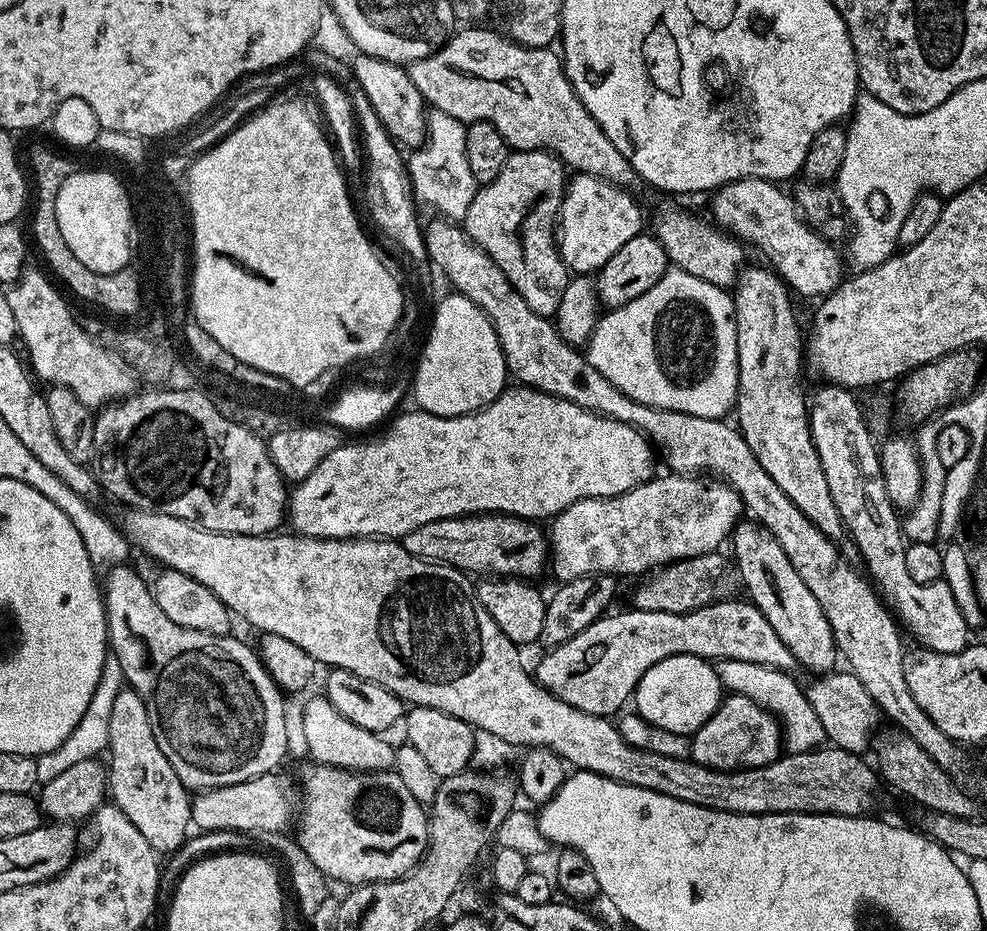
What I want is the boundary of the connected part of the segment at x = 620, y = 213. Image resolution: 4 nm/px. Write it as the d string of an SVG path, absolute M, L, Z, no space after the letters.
M576 174L567 181L555 234L560 257L569 273L599 272L623 244L645 231L644 212L632 194L629 189L611 184L599 176Z

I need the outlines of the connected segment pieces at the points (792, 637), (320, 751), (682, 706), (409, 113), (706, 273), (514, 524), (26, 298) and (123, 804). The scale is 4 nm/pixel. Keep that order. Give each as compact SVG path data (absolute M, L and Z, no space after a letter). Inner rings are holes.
M751 518L741 519L730 537L731 555L738 573L739 583L746 591L747 599L751 600L762 614L766 614L766 622L774 626L778 638L786 642L790 654L794 654L797 665L802 669L809 668L812 674L823 674L833 671L838 664L838 653L834 634L830 630L830 622L826 614L822 614L822 606L818 606L818 598L810 594L806 582L794 570L790 558L778 546L778 538L770 534Z
M323 694L312 696L304 704L304 713L300 716L300 732L304 735L304 744L313 761L317 764L329 764L335 768L345 768L351 772L382 772L393 767L396 748L379 732L362 730L354 726Z
M671 656L642 674L634 693L634 708L654 726L691 737L718 710L721 699L720 676L709 661L702 656Z
M363 54L351 61L353 78L366 92L370 105L381 119L382 126L396 144L408 150L415 150L425 143L428 135L428 115L422 94L418 94L418 86L410 82L407 67L391 64L382 58L365 56ZM407 147L407 148L406 148Z
M668 204L656 216L654 235L662 242L669 261L675 267L686 270L686 274L694 274L694 278L702 278L702 282L710 282L725 290L731 289L746 264L745 245L725 234L715 223L705 220L691 216L686 209L676 204Z
M473 514L470 516L455 516L454 518L446 518L445 520L439 520L438 522L426 522L423 526L417 526L415 530L410 530L410 534L406 534L402 537L402 543L406 551L410 554L414 554L414 558L422 558L423 560L429 560L435 564L449 564L451 568L459 568L461 572L465 574L473 574L472 572L484 572L480 574L487 574L492 578L536 578L532 576L540 576L550 564L550 540L544 532L539 523L524 520L520 516L505 516L503 514Z
M25 271L7 289L10 311L14 314L19 339L24 339L28 347L26 360L35 379L45 380L48 386L74 390L78 399L93 410L111 406L132 395L138 388L137 375L116 353L104 348L78 324L73 310L68 309L67 302L60 297L61 289L41 272Z
M123 687L114 701L107 756L107 791L111 803L120 808L134 826L138 826L138 834L150 842L155 852L167 854L178 850L189 835L192 824L190 792L178 774L174 774L174 766L170 766L166 754L162 754L158 747L150 726L150 714L146 714L146 706L133 688Z

